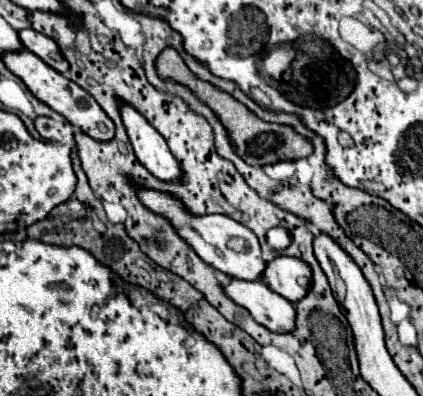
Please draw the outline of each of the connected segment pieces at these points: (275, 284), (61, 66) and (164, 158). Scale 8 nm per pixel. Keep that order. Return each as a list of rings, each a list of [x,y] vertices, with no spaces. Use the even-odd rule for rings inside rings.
[[[277,256],[271,262],[267,262],[261,280],[279,296],[297,302],[307,294],[311,286],[311,270],[299,258]]]
[[[31,28],[17,30],[17,32],[19,32],[19,40],[21,40],[21,44],[23,44],[29,52],[37,54],[45,64],[49,64],[51,68],[55,68],[55,70],[61,72],[61,74],[65,74],[65,72],[69,70],[67,60],[61,56],[59,46],[57,46],[51,38],[43,36],[43,34],[39,34],[39,32],[31,30]]]
[[[119,100],[119,112],[137,160],[159,180],[177,180],[181,170],[169,152],[165,138],[145,120],[143,114],[131,108],[131,104]]]

